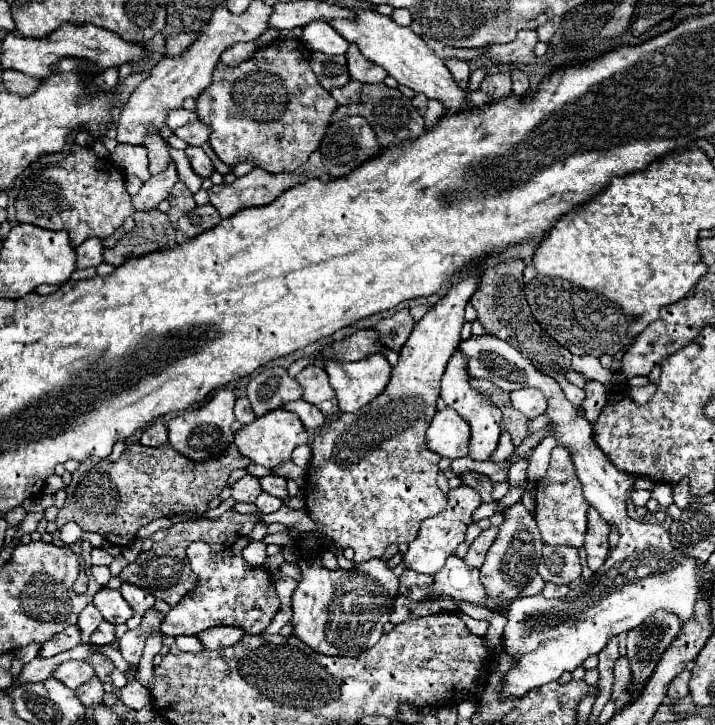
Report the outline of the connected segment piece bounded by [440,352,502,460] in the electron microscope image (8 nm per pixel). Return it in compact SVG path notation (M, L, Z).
M456 352L452 358L450 358L450 362L448 362L448 366L446 366L446 372L444 372L444 376L442 376L442 390L440 390L440 398L450 406L450 408L454 408L466 422L468 422L468 426L470 426L470 452L468 452L468 456L472 458L472 460L490 460L490 456L494 454L494 450L496 450L496 446L498 446L498 438L500 438L500 420L502 420L502 412L494 406L494 404L490 404L488 400L486 400L486 396L484 394L476 394L472 388L470 388L470 384L468 384L468 372L466 372L466 362L468 362L468 358L464 356L464 354L460 354L460 352Z

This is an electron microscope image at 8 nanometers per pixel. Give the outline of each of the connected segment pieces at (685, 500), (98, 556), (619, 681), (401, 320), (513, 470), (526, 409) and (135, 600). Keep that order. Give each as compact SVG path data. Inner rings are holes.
M684 478L680 484L672 486L674 504L682 509L687 509L693 503L694 497L690 496L689 480Z
M92 548L92 552L90 552L90 562L92 562L92 564L110 566L112 556L110 556L110 552L108 552L106 548Z
M620 656L616 662L614 662L614 690L612 690L612 700L618 700L620 694L624 694L626 690L626 684L630 680L630 664L628 664L628 658L626 656Z
M404 308L390 318L382 318L374 328L382 334L382 338L380 338L382 344L388 346L390 350L398 352L402 348L402 344L406 342L406 338L410 336L410 332L414 328L414 320L412 320L410 312Z
M524 459L518 460L510 467L510 472L508 472L508 484L514 488L514 486L522 486L528 482L528 461Z
M522 388L522 390L510 392L510 402L526 418L536 418L546 408L546 400L544 400L542 392L536 388Z
M124 582L120 586L120 594L132 606L132 610L138 614L144 614L148 608L152 608L156 604L156 598L152 594L146 594L146 590L142 590L134 584L128 584L128 582Z

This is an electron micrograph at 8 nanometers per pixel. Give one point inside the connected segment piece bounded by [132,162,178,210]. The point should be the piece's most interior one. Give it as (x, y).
(153, 191)

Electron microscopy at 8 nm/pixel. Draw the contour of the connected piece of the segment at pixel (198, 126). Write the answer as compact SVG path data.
M196 120L196 122L188 124L188 126L178 128L174 134L176 134L178 138L182 138L184 142L188 142L190 146L202 146L202 144L208 142L208 138L210 138L210 126L206 126L204 122Z

